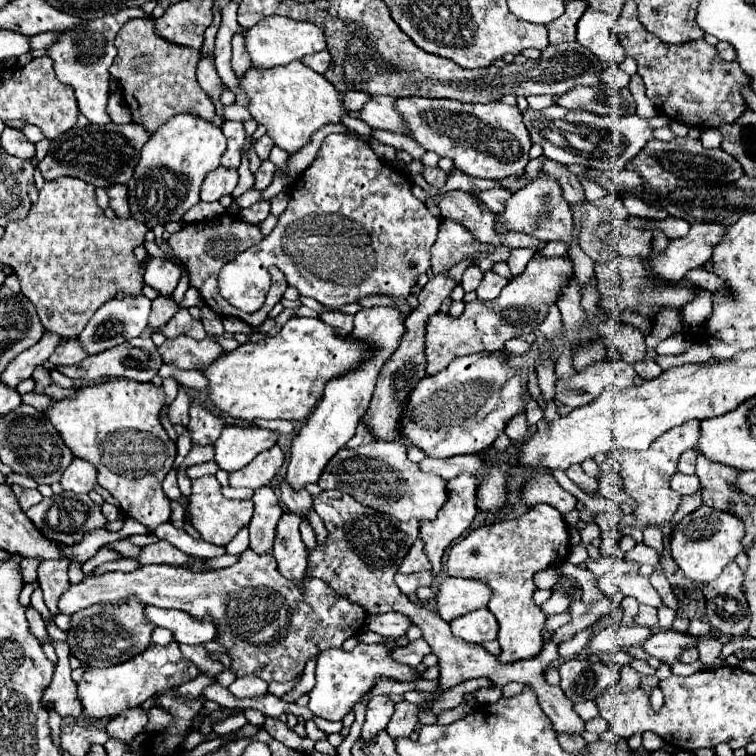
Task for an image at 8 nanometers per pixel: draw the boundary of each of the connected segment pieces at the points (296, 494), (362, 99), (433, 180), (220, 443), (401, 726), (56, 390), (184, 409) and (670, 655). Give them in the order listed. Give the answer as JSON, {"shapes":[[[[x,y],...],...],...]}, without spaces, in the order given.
{"shapes":[[[[280,480],[278,494],[290,512],[298,514],[300,518],[306,518],[306,512],[312,508],[312,496],[306,490],[292,490],[284,480]]],[[[346,90],[342,92],[342,98],[344,98],[344,106],[348,106],[348,110],[360,110],[366,102],[368,102],[368,94],[364,92],[358,92],[358,90]]],[[[426,166],[426,168],[424,168],[424,178],[426,178],[430,184],[434,184],[434,186],[444,186],[446,180],[448,180],[448,172],[444,172],[444,170],[438,168],[438,166],[434,166],[434,168]]],[[[226,426],[214,446],[214,462],[226,470],[234,472],[244,468],[260,452],[276,444],[276,432],[264,428],[238,428]]],[[[402,700],[396,704],[396,710],[386,732],[392,738],[408,738],[416,726],[418,726],[418,706]]],[[[51,384],[45,389],[45,394],[56,399],[69,398],[73,396],[77,391],[76,387],[70,389],[63,389],[56,384]]],[[[180,388],[176,399],[168,406],[168,420],[170,420],[170,424],[188,426],[190,421],[189,406],[188,395]]],[[[660,630],[660,632],[652,634],[652,636],[642,644],[642,648],[644,648],[650,656],[658,658],[660,662],[674,664],[684,650],[694,648],[696,644],[698,644],[698,638],[694,638],[694,636],[690,636],[690,634],[676,632],[676,630]]]]}

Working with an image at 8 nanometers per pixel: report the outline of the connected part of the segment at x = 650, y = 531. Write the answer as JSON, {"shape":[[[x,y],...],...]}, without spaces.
{"shape":[[[646,528],[644,530],[644,544],[654,548],[658,554],[662,554],[664,546],[662,546],[662,532],[658,528]]]}

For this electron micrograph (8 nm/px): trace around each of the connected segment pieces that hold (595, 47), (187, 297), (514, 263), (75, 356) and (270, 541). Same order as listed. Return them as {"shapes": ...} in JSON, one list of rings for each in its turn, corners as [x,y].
{"shapes":[[[[588,8],[578,22],[578,40],[584,48],[592,50],[602,62],[610,66],[620,66],[626,58],[624,48],[614,38],[614,18],[606,12]]],[[[188,288],[186,290],[186,294],[184,294],[184,300],[178,304],[178,308],[190,308],[190,306],[202,306],[204,302],[202,302],[202,298],[200,298],[200,292],[196,290],[196,288]]],[[[516,248],[512,250],[508,258],[508,266],[512,270],[512,276],[520,276],[528,264],[528,260],[536,254],[536,248]]],[[[68,338],[60,344],[60,350],[54,350],[54,354],[50,356],[50,362],[56,364],[64,364],[64,366],[74,366],[80,360],[84,360],[88,354],[84,354],[80,342],[76,342],[76,338]]],[[[262,486],[254,492],[254,516],[248,524],[250,530],[250,550],[256,554],[272,552],[276,538],[276,524],[282,516],[282,506],[276,492],[270,486]]]]}

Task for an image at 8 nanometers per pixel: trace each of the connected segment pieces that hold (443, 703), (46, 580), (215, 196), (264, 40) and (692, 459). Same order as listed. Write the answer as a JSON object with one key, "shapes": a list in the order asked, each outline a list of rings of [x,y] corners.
{"shapes":[[[[476,678],[476,680],[462,682],[462,684],[458,684],[456,688],[448,688],[448,692],[446,692],[440,700],[436,700],[436,702],[432,704],[432,710],[434,710],[436,714],[440,714],[442,710],[454,708],[454,706],[458,706],[458,704],[464,700],[464,694],[476,692],[478,688],[486,688],[486,686],[492,686],[492,682],[490,682],[488,678]]],[[[68,558],[52,560],[52,562],[40,562],[38,566],[38,586],[44,594],[44,602],[52,616],[58,614],[58,598],[64,590],[68,590],[68,566],[72,562]]],[[[216,168],[214,172],[210,172],[202,184],[202,192],[200,192],[200,200],[204,202],[216,202],[226,194],[232,194],[232,190],[238,184],[238,172],[236,170],[228,170],[228,168]]],[[[284,16],[264,18],[262,22],[252,26],[250,30],[246,30],[244,38],[246,38],[246,50],[252,58],[252,64],[262,66],[262,68],[284,66],[292,60],[300,60],[308,54],[316,54],[316,52],[326,50],[326,38],[324,38],[322,28],[318,28],[312,22],[298,22],[298,20],[290,20]]],[[[686,450],[678,460],[678,470],[682,474],[694,474],[694,464],[696,464],[696,452],[694,450]]]]}

